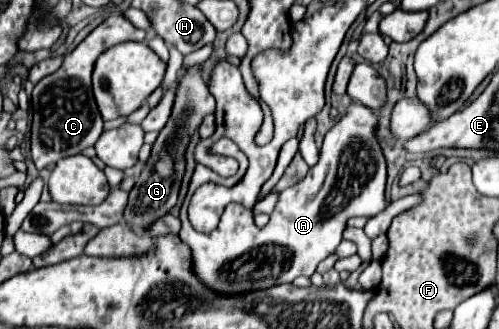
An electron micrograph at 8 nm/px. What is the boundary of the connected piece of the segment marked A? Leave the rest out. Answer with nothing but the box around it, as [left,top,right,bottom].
[181,103,387,297]

